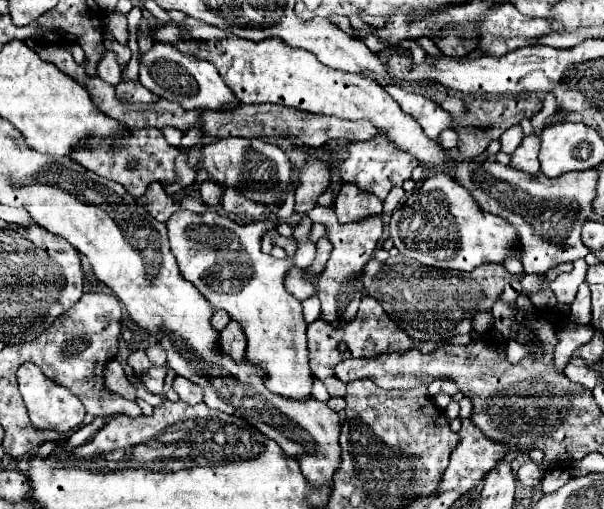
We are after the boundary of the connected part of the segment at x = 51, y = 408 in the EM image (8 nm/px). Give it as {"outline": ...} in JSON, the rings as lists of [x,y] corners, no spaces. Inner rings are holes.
{"outline":[[[24,362],[18,368],[18,386],[20,386],[20,394],[22,394],[24,402],[26,402],[30,420],[36,428],[66,433],[82,424],[84,406],[82,406],[80,398],[74,396],[66,386],[46,378],[42,374],[42,370],[38,370],[38,366],[34,366],[32,362]]]}

